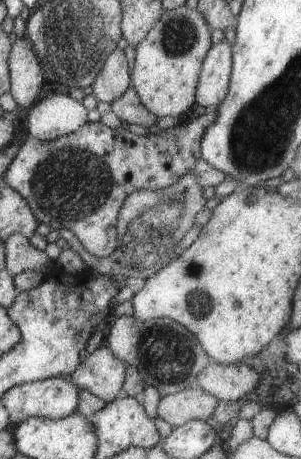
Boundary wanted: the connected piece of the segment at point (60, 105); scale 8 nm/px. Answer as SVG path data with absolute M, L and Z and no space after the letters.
M47 94L24 111L26 130L32 138L51 141L73 133L86 121L87 110L68 94Z

